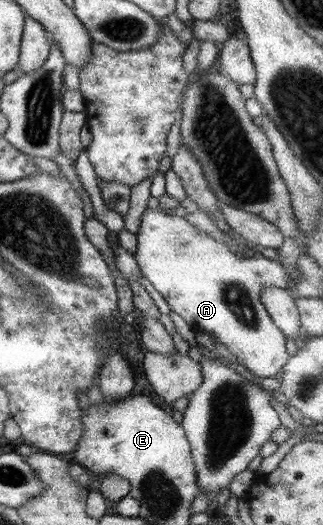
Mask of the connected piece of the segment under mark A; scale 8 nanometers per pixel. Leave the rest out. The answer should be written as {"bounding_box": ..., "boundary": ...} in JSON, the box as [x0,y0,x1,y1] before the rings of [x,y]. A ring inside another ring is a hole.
{"bounding_box":[133,208,289,378],"boundary":[[[145,208],[135,232],[133,258],[149,285],[163,297],[169,310],[180,315],[193,332],[211,332],[225,345],[238,364],[261,378],[274,378],[287,361],[285,337],[259,302],[264,286],[287,289],[289,277],[279,261],[256,254],[241,260],[226,244],[219,243],[165,209]]]}

